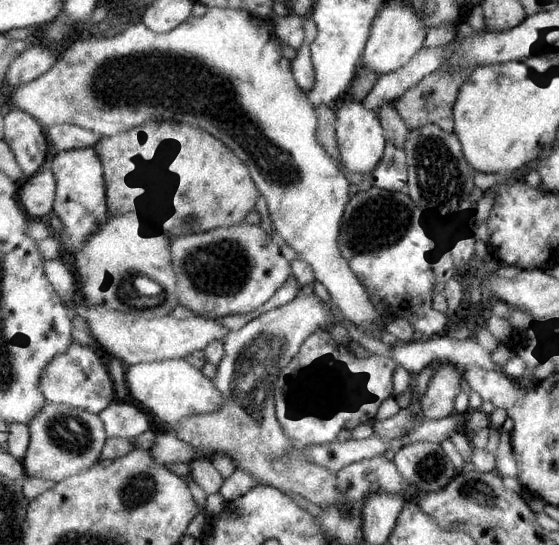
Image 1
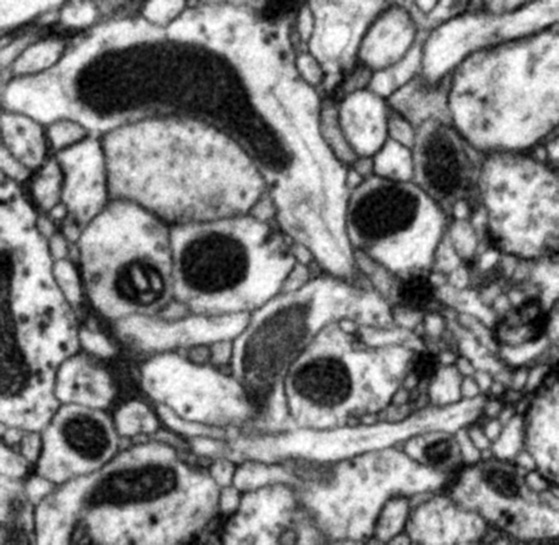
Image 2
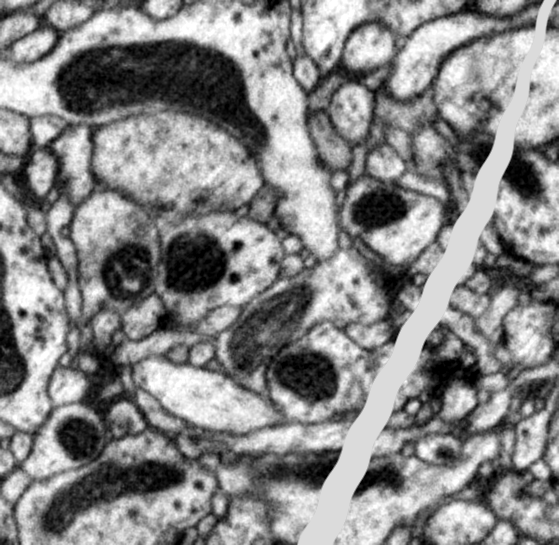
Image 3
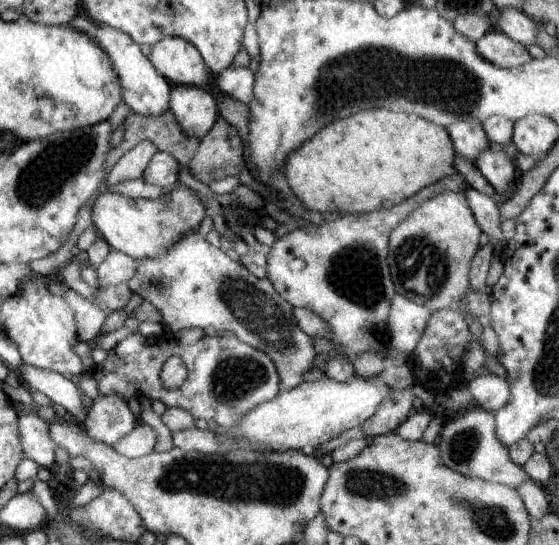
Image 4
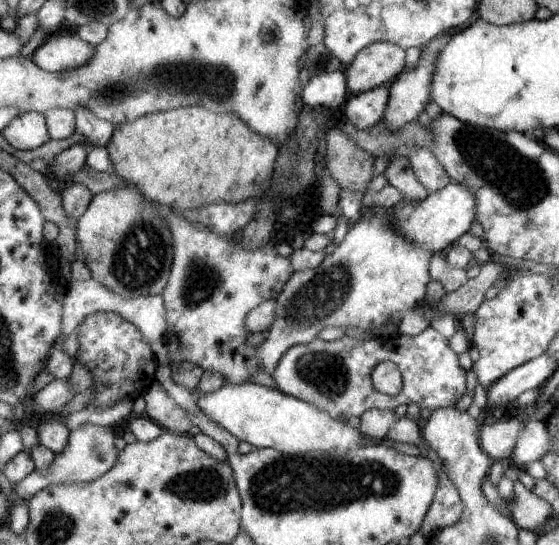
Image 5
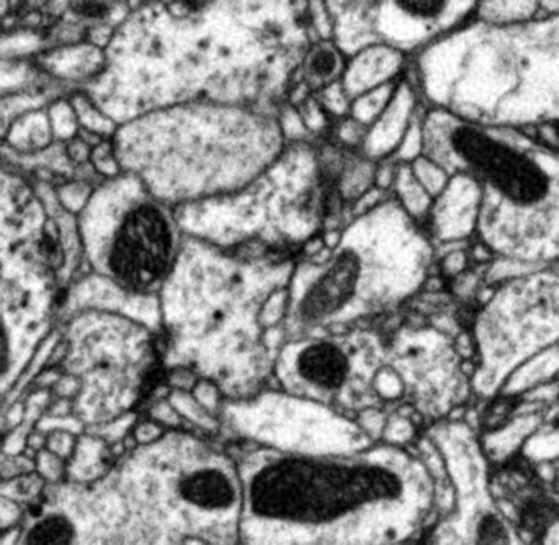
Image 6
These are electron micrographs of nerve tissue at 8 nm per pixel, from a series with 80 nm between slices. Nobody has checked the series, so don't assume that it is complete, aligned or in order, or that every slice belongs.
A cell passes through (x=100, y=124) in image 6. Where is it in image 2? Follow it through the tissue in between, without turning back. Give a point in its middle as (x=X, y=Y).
(x=84, y=195)

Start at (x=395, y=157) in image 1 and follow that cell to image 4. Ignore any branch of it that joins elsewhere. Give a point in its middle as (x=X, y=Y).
(x=162, y=172)

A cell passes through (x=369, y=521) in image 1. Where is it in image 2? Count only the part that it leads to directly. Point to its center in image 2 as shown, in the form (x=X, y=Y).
(x=395, y=514)

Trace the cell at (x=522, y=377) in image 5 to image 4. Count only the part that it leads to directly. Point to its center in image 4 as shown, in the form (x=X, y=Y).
(x=64, y=393)

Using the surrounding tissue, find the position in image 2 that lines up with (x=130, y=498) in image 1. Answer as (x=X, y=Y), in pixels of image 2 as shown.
(x=142, y=493)

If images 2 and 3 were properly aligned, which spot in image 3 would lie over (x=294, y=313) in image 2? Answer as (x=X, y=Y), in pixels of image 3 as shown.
(x=280, y=308)

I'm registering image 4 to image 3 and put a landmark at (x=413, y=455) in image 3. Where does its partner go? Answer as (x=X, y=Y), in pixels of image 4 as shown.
(x=157, y=451)

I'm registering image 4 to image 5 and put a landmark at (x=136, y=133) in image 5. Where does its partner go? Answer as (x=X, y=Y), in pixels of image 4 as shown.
(x=422, y=133)

